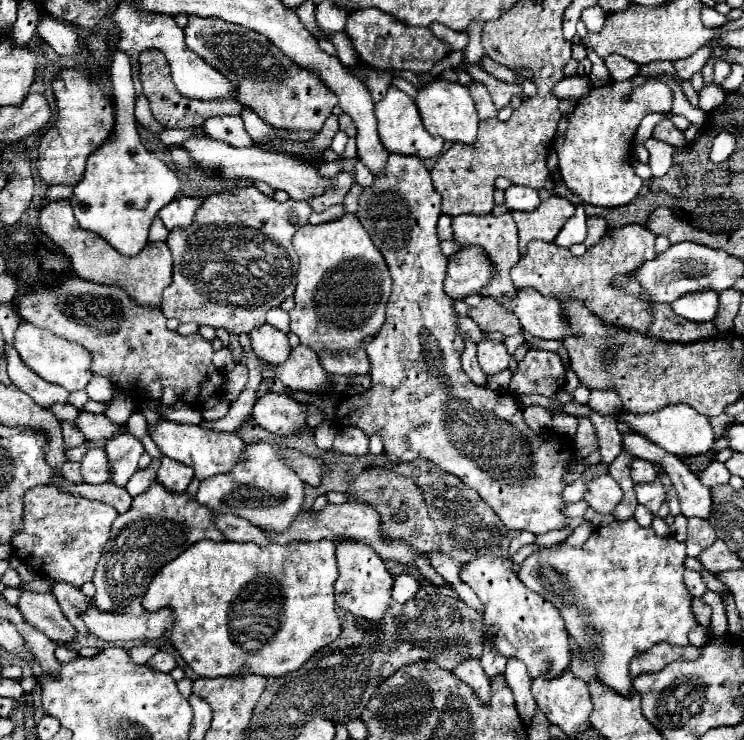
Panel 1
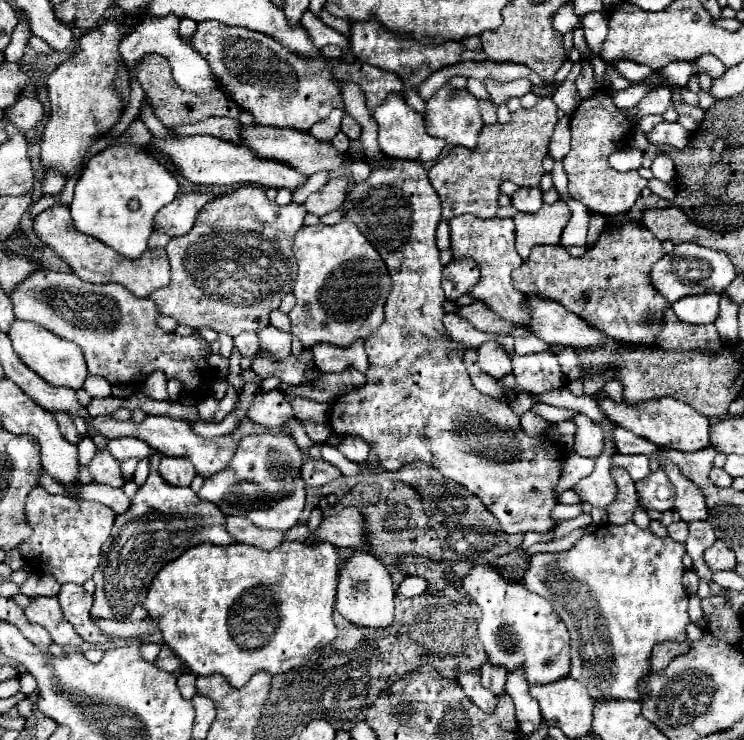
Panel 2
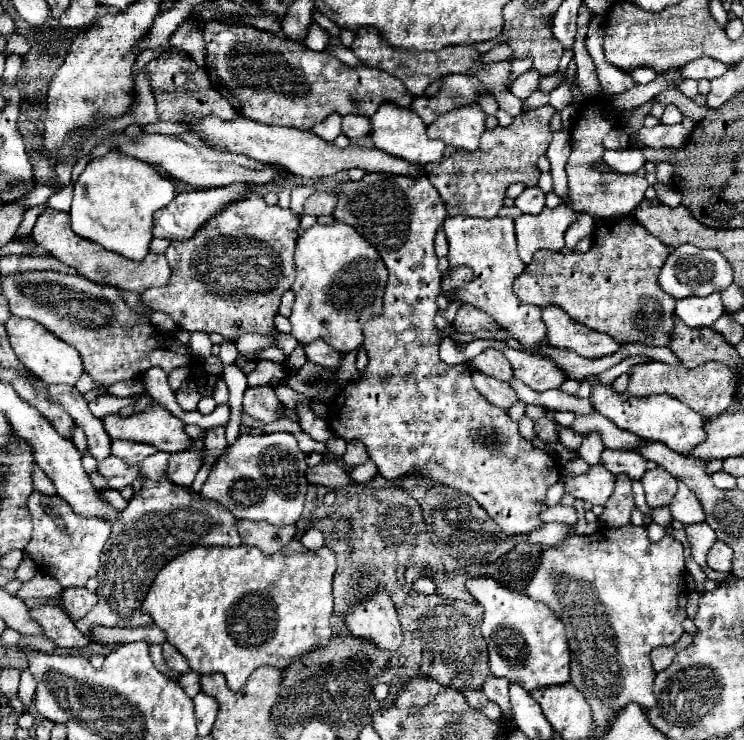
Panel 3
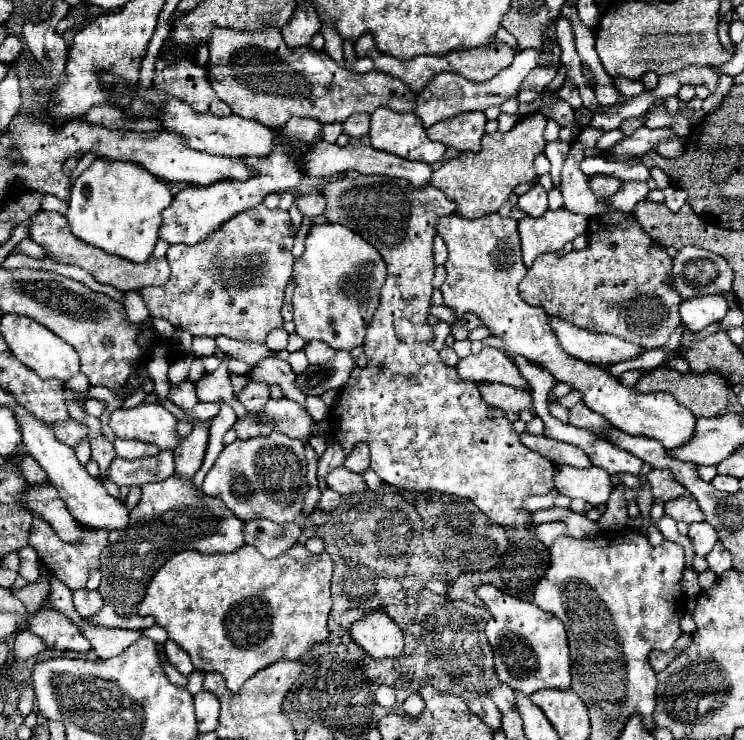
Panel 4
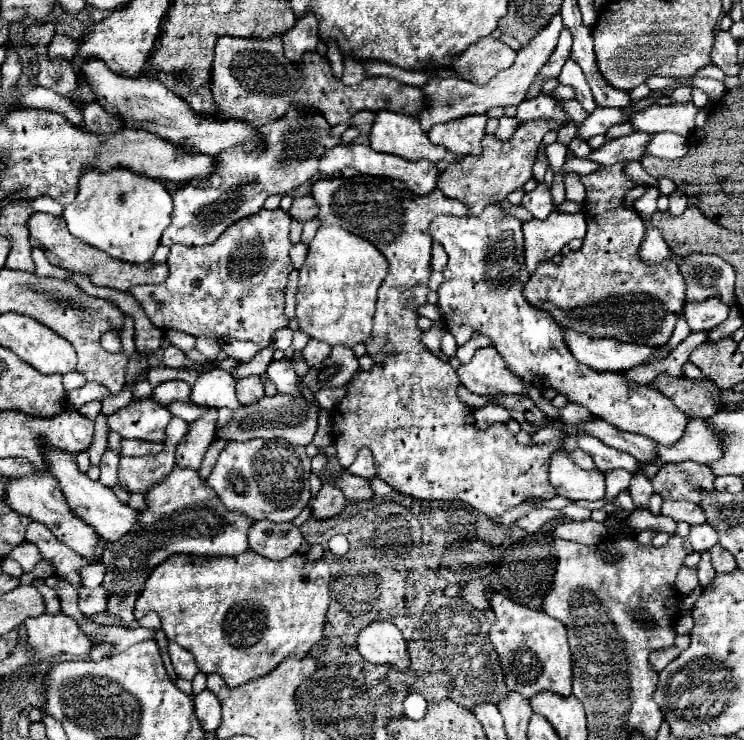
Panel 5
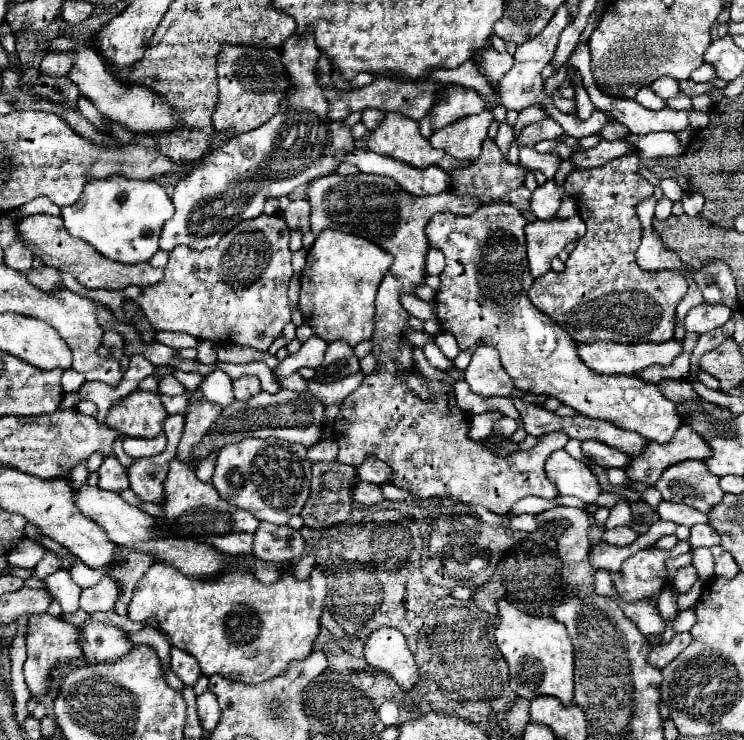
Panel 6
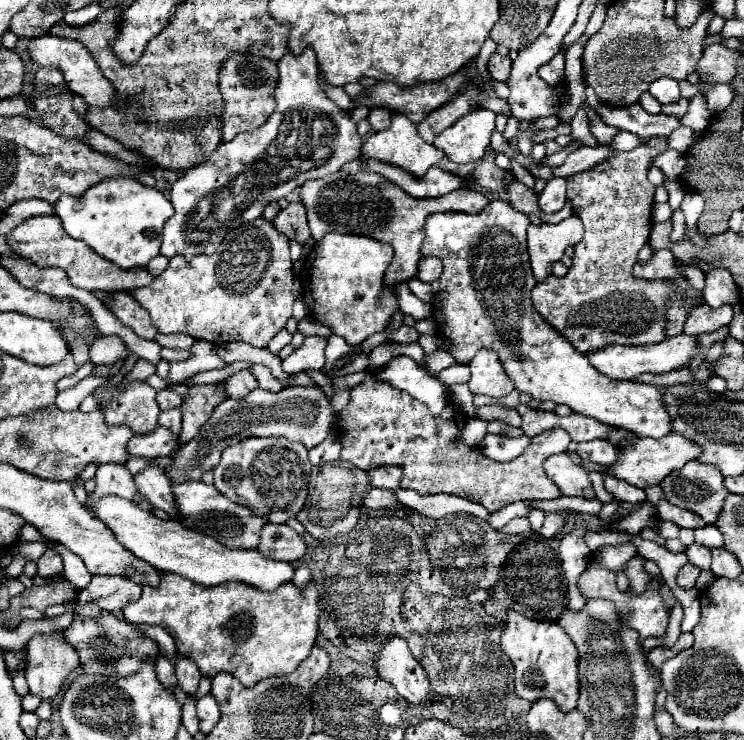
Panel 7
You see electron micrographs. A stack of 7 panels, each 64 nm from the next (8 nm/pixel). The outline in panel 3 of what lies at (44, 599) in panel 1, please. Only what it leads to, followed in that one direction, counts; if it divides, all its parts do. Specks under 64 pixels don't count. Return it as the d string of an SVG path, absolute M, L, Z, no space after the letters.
M40 604L30 610L30 616L44 628L46 638L50 638L60 648L82 650L90 644L90 638L84 636L72 624L72 620L68 620L68 616L64 616L64 610L58 604Z

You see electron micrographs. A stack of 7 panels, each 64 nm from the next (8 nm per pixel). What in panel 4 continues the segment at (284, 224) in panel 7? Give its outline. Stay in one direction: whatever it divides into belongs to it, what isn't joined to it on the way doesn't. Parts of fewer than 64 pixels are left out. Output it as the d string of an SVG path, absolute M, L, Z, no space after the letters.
M312 192L312 194L306 194L298 200L298 208L302 212L302 216L318 216L318 214L324 214L324 208L326 208L326 198L320 194L320 192Z

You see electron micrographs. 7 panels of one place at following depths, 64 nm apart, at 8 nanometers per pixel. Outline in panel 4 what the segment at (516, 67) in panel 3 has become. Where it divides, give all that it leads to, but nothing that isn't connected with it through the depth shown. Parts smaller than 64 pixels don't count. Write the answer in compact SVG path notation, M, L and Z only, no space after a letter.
M520 50L514 56L514 62L488 82L470 82L470 80L464 80L460 74L438 74L418 96L416 114L422 118L424 128L430 128L432 124L436 124L444 118L450 118L450 116L456 116L462 112L474 112L474 110L486 110L488 106L500 106L502 100L516 96L524 76L528 76L528 72L538 66L536 56L538 56L538 52Z

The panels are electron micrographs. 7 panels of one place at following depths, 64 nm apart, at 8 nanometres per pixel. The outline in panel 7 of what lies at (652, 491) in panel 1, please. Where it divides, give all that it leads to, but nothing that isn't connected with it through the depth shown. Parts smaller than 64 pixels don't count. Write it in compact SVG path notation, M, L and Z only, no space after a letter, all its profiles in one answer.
M690 460L690 462L684 464L684 468L670 472L660 482L660 488L664 490L664 496L666 496L666 500L670 504L682 506L686 510L692 510L698 516L702 516L706 524L714 524L716 522L716 516L720 514L720 508L724 504L724 498L728 494L728 490L724 488L724 482L722 480L724 480L724 476L720 474L720 470L716 470L712 466L706 466L706 464L698 462L698 460Z

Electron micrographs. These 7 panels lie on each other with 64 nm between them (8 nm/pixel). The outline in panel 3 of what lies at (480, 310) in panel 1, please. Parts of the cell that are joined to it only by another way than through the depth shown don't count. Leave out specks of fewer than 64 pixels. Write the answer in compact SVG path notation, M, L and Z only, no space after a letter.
M464 304L454 320L458 332L480 332L480 330L500 330L500 326L482 310Z

